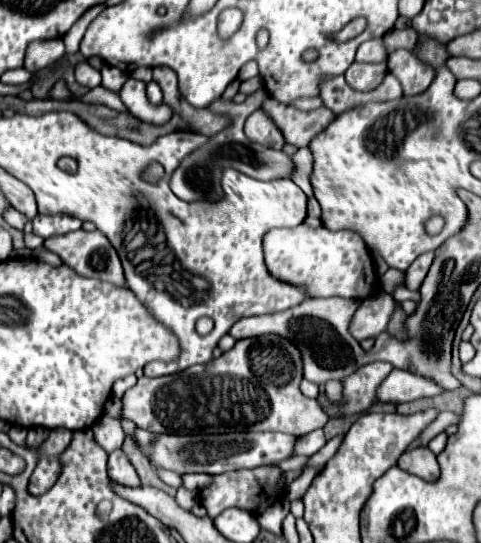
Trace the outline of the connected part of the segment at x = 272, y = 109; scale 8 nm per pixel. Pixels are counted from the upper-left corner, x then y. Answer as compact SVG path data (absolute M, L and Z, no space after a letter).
M266 97L260 109L270 115L276 127L280 127L280 133L286 137L286 143L298 149L306 147L310 139L334 119L334 113L326 107L318 107L316 111L300 111L292 105L278 103L272 97Z

